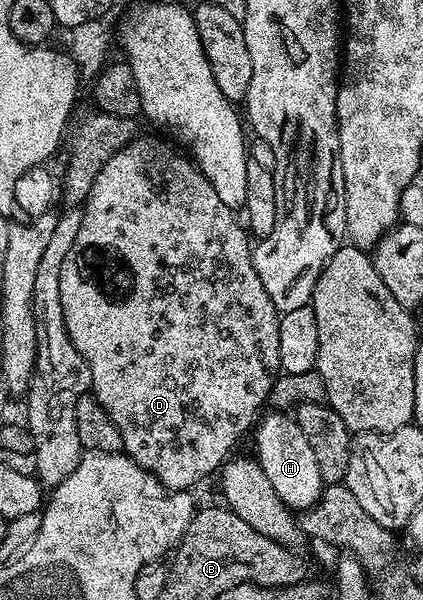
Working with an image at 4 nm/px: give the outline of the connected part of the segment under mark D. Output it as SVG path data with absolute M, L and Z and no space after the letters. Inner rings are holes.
M135 136L128 145L120 148L100 168L100 176L92 184L84 205L81 207L82 220L80 232L76 232L76 244L72 244L68 256L64 256L64 264L60 268L60 304L64 316L68 316L68 304L66 302L90 302L90 304L76 304L78 308L78 322L70 322L66 325L68 336L74 347L90 369L90 384L94 398L112 416L112 424L120 428L120 440L122 449L130 455L132 461L140 464L140 468L147 470L152 476L160 480L160 484L171 492L186 492L197 484L201 478L206 478L210 473L217 471L231 457L234 445L242 437L251 433L252 427L259 421L258 409L267 405L270 391L274 389L274 381L278 378L282 365L280 364L280 336L278 335L279 313L272 304L268 292L264 292L264 284L260 284L260 276L256 276L252 242L248 237L248 230L240 221L239 215L223 204L220 196L216 196L216 188L207 180L201 169L185 153L177 154L170 146L161 142L163 139L142 138ZM106 302L114 302L110 306L110 312L106 312ZM82 308L90 308L90 322L98 322L98 326L82 326ZM142 326L158 326L158 344L152 344L154 338L150 338L148 344L140 344L140 330Z

